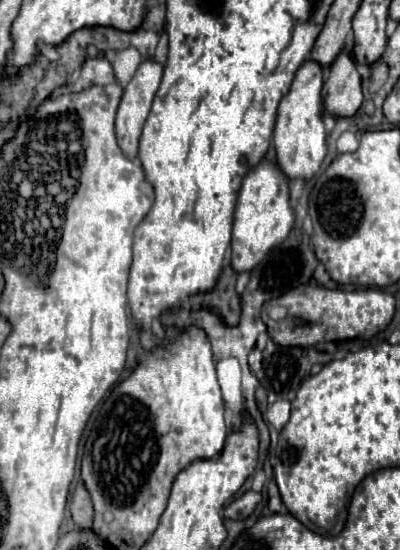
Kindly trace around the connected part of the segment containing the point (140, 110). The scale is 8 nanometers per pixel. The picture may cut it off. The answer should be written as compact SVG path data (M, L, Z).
M149 58L139 64L133 80L125 86L121 104L117 108L115 132L117 132L117 142L121 150L129 158L137 156L141 130L151 110L151 102L159 88L161 76L163 76L163 64Z

